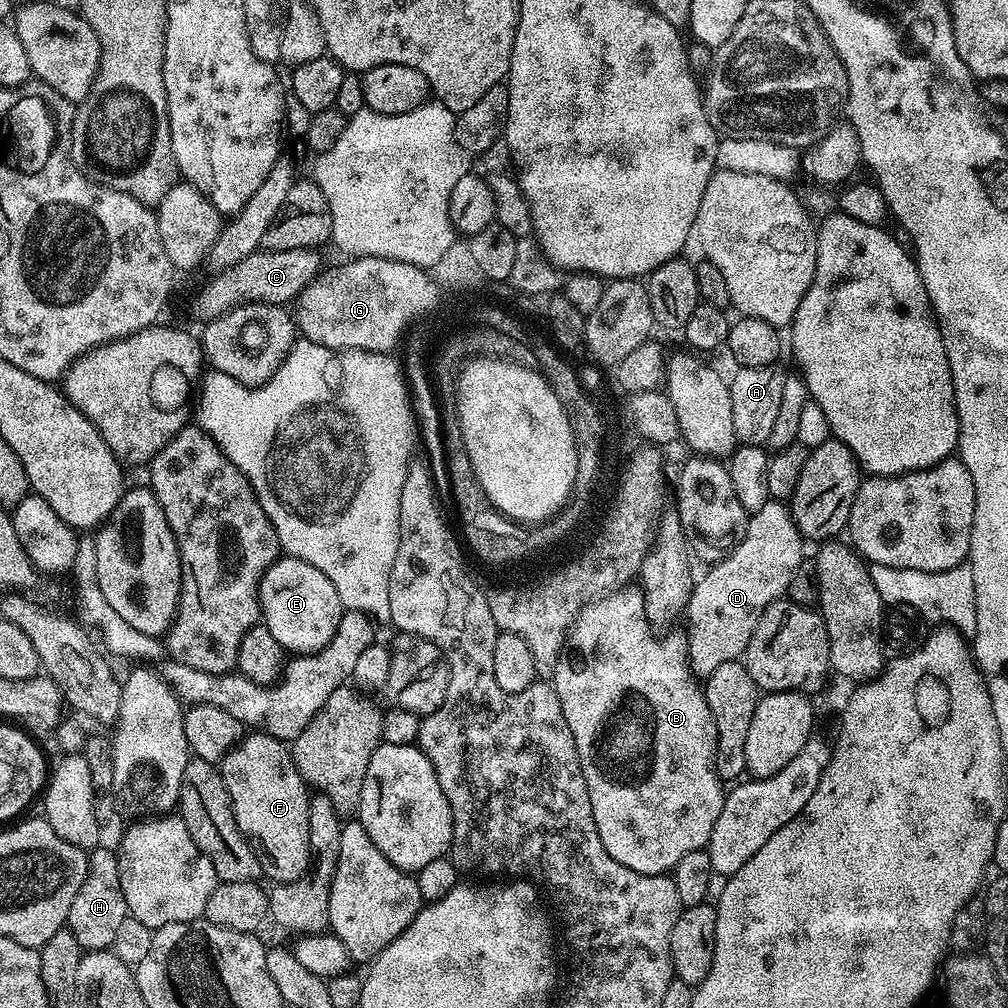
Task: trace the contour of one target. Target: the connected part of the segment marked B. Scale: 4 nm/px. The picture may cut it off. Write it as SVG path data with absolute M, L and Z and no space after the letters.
M620 586L615 590L609 590L589 601L577 612L575 620L566 632L566 647L557 657L556 666L550 673L550 683L558 694L562 714L566 714L566 726L570 726L570 734L574 734L574 746L578 750L578 762L586 778L590 806L594 810L594 822L598 826L598 838L602 838L602 846L606 846L614 862L622 862L622 866L638 870L638 874L659 876L671 873L678 858L690 854L690 850L707 849L714 822L722 812L726 792L725 789L720 789L722 781L716 772L716 723L710 714L710 706L704 697L701 681L692 673L688 664L688 645L685 637L664 636L659 640L652 633L653 625L644 613L643 591L639 587L630 587L632 586Z

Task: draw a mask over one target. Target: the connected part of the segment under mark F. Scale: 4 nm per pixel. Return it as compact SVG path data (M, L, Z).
M253 731L245 735L240 743L220 761L220 783L230 794L232 813L241 834L248 839L249 846L260 863L261 873L276 884L296 880L308 868L308 802L310 789L294 766L294 758L285 741Z

